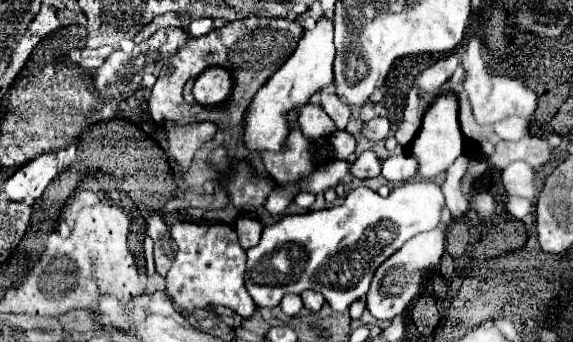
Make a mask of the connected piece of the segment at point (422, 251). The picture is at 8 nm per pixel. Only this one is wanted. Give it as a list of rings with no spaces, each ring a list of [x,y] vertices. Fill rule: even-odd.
[[[419,235],[411,237],[379,271],[375,273],[375,279],[371,281],[371,289],[367,293],[367,309],[377,319],[393,319],[404,313],[413,303],[413,299],[421,293],[421,283],[425,275],[433,273],[439,267],[439,261],[445,253],[445,239],[419,239]]]

